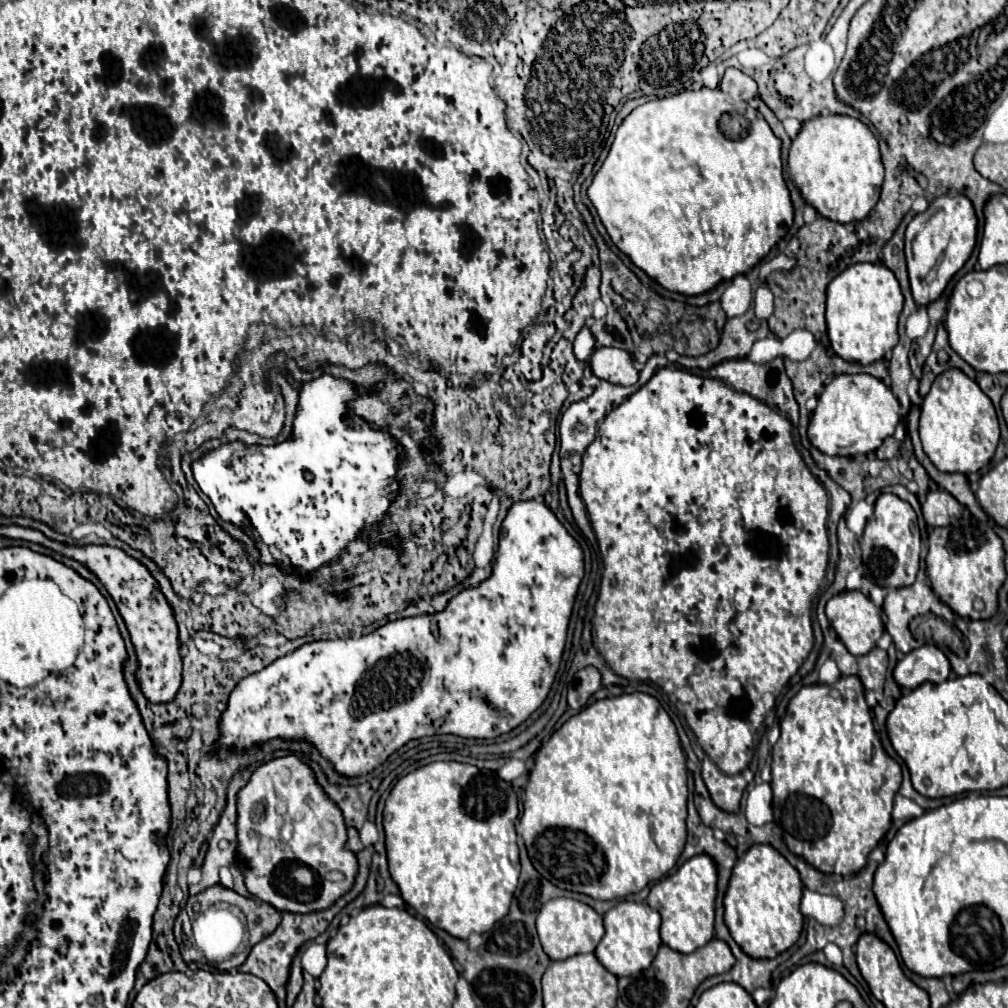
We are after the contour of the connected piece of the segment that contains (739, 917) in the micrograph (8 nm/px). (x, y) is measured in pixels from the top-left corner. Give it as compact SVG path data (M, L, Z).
M754 844L732 870L724 894L724 924L750 958L776 958L800 938L804 926L800 894L802 880L798 870L772 846Z

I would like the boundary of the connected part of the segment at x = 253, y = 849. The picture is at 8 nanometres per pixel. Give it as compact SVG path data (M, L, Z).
M290 754L272 758L256 768L246 786L238 790L236 814L236 862L244 876L244 884L252 896L272 904L278 912L308 914L326 910L354 886L358 860L356 854L346 848L344 816L336 802L324 794L312 768L300 756Z

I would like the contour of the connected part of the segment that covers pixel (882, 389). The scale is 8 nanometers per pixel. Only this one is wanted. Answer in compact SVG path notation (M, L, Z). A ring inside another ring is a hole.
M840 374L840 376L834 376L834 380L818 396L818 406L814 408L810 426L808 426L808 440L814 448L818 448L822 454L828 454L828 456L868 454L868 452L874 452L884 442L884 438L894 434L898 422L900 422L900 402L892 394L892 390L884 386L882 380L870 374L854 374L854 376Z

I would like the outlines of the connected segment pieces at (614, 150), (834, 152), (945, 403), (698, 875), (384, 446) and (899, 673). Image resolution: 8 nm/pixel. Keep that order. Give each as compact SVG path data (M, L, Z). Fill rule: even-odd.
M702 88L698 92L688 90L688 92L682 92L682 94L676 94L676 96L650 100L650 102L638 106L636 110L632 110L624 118L624 122L618 126L618 132L614 136L610 152L608 152L602 168L596 172L596 176L594 176L594 180L592 180L590 188L588 188L588 198L592 200L594 208L598 210L598 216L602 220L602 224L604 224L610 240L640 270L644 270L652 280L656 280L666 290L672 290L672 292L678 292L678 294L686 294L686 296L698 296L698 294L710 292L720 282L732 280L736 274L746 274L748 270L752 270L758 262L762 262L768 256L768 252L772 250L772 246L776 246L784 238L784 234L788 232L788 228L792 226L794 208L792 208L792 202L790 202L790 194L788 194L786 182L782 178L780 146L782 146L780 138L770 130L770 126L766 124L766 120L762 116L756 116L754 112L748 112L748 104L734 106L734 100L728 94L724 94L720 88L716 88L716 90ZM730 110L738 110L740 114L744 114L750 120L750 134L744 140L728 140L718 130L718 118L724 112L730 112Z
M834 114L834 116L818 116L802 124L800 134L796 136L796 140L792 140L790 146L788 174L796 184L796 188L800 190L806 204L810 204L820 216L832 222L848 224L848 222L864 220L870 214L870 210L876 206L880 196L880 186L884 180L884 166L880 160L878 140L870 132L870 128L856 118Z
M948 368L942 372L920 408L920 440L926 456L938 470L972 474L984 468L998 446L1000 428L992 400L964 372ZM946 382L946 386L942 386Z
M706 854L690 858L672 876L662 878L650 888L646 904L662 916L660 938L680 954L692 954L696 948L714 938L714 900L716 900L716 866Z
M322 374L318 380L312 380L312 382L302 386L300 408L298 408L298 414L294 418L294 436L290 440L286 440L282 444L276 444L276 446L246 446L242 442L234 442L234 444L226 444L226 446L220 446L218 450L212 450L212 452L204 454L200 460L196 460L192 464L194 478L196 478L198 486L200 486L200 490L212 500L212 504L214 504L216 512L220 514L220 518L244 528L248 534L250 534L250 524L252 524L252 534L254 534L254 540L258 544L258 550L262 554L264 564L278 564L284 572L290 572L290 566L292 566L294 570L304 570L304 574L310 574L316 568L320 568L322 564L338 560L346 552L348 544L360 538L364 526L376 524L376 522L380 522L384 518L394 494L398 492L396 454L400 454L400 446L394 444L394 440L390 438L390 434L386 430L372 430L364 420L358 420L354 414L350 414L350 420L348 420L346 404L350 400L354 400L356 396L358 396L358 390L350 382L334 378L330 374Z
M922 646L908 652L894 668L894 680L902 688L916 688L922 682L944 682L950 674L948 658L936 646Z

